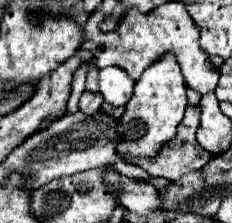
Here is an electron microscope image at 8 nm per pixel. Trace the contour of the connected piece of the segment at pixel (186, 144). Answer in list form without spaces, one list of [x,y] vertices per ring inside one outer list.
[[[188,106],[184,120],[178,126],[176,138],[166,148],[162,148],[162,152],[156,158],[138,160],[136,164],[142,166],[150,176],[160,176],[166,180],[178,180],[178,176],[204,168],[212,158],[212,154],[200,148],[196,140],[198,120],[200,120],[200,108]]]

